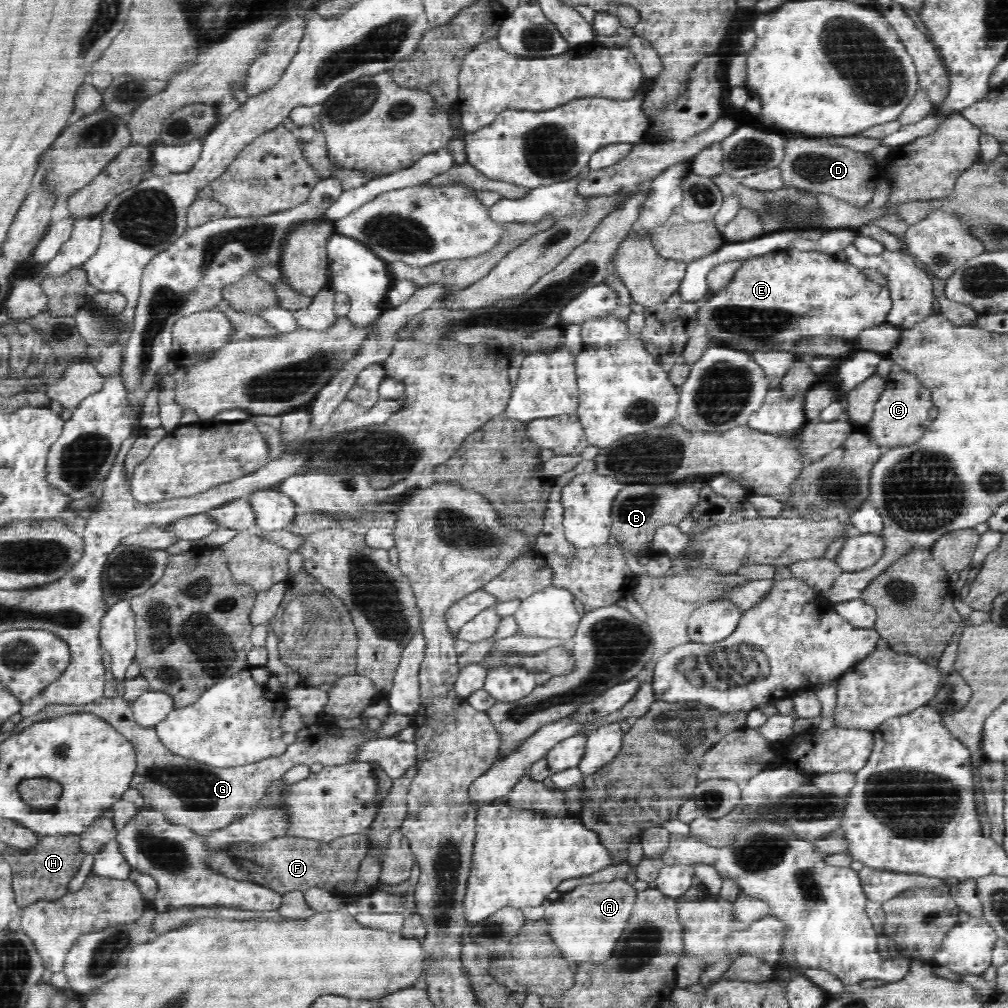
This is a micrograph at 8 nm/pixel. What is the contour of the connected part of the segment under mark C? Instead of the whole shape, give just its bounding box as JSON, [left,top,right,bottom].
[861,364,933,455]

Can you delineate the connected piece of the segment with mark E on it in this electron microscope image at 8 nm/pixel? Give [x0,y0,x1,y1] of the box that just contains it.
[698,249,892,353]

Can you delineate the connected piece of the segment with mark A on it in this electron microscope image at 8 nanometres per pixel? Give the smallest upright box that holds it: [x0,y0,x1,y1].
[543,880,637,962]

